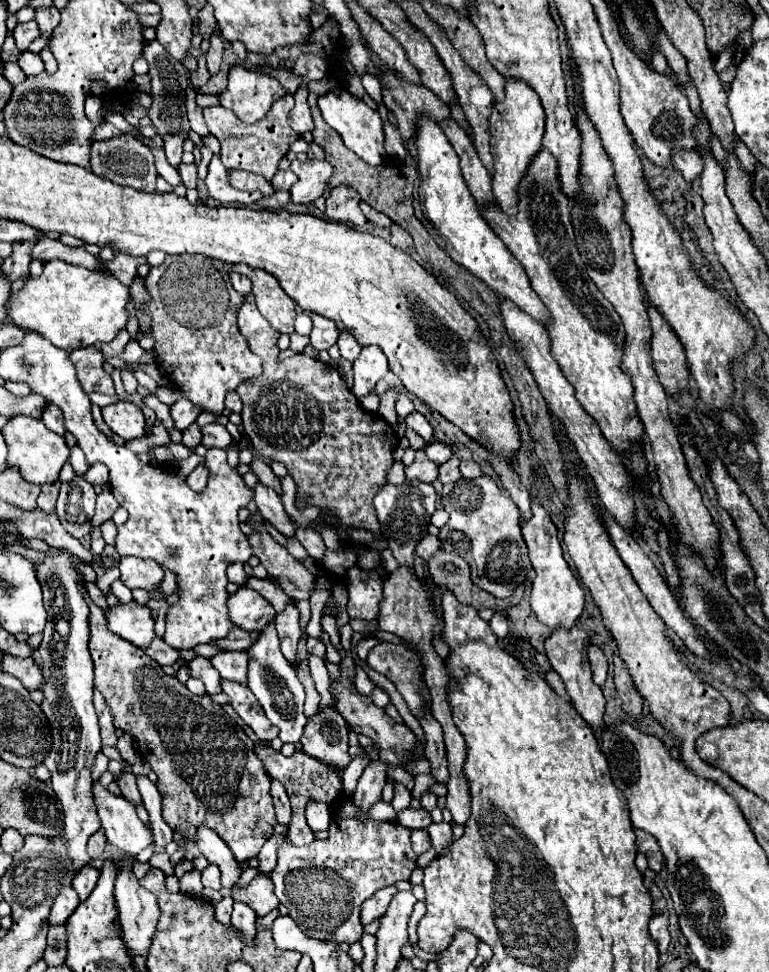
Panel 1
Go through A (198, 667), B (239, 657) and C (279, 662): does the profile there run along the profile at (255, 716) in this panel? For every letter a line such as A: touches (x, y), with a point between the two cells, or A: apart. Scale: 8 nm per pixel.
A: touches (220, 684)
B: touches (233, 681)
C: touches (263, 709)

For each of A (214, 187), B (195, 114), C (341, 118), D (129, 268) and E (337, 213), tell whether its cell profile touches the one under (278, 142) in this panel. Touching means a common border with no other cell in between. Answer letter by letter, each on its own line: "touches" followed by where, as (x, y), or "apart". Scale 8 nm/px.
A: touches (222, 162)
B: touches (205, 121)
C: apart
D: apart
E: apart

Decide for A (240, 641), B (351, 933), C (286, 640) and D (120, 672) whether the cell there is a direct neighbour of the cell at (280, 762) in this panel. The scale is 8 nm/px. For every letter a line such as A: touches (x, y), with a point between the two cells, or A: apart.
A: apart
B: touches (296, 844)
C: apart
D: touches (262, 763)

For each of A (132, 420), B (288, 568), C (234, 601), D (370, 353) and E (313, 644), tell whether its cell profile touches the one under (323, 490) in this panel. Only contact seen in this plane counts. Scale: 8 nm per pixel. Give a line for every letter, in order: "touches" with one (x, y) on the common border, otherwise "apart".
A: apart
B: apart
C: apart
D: touches (354, 394)
E: apart

